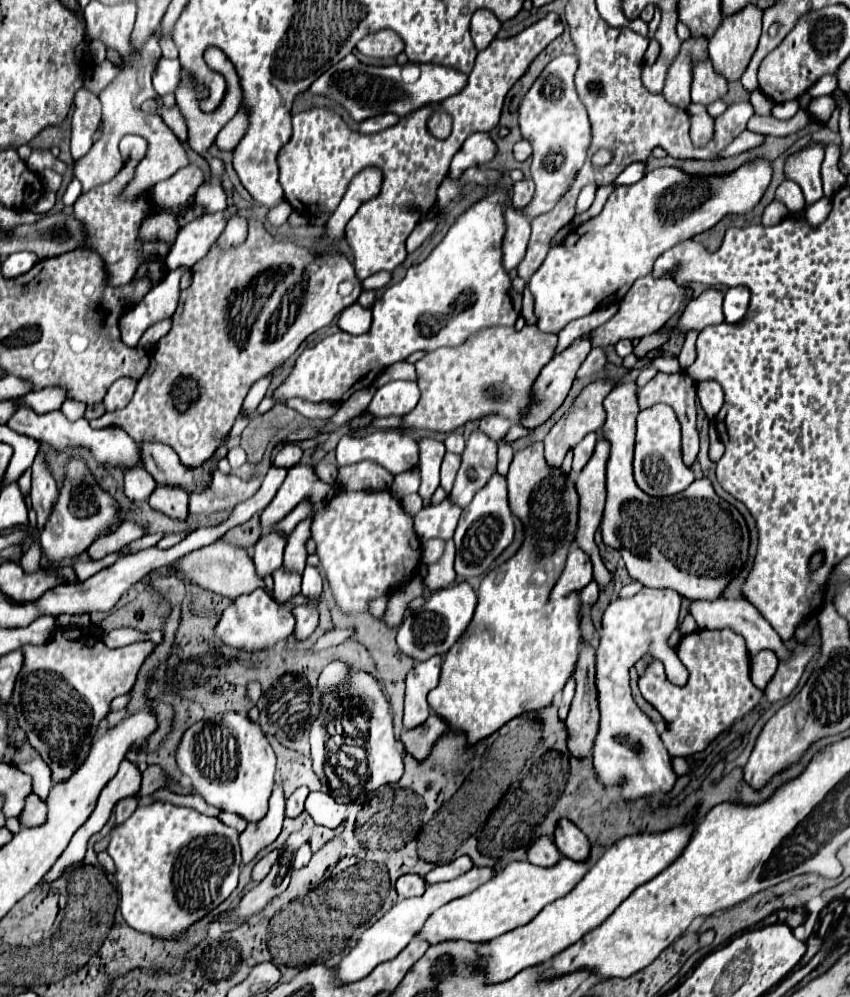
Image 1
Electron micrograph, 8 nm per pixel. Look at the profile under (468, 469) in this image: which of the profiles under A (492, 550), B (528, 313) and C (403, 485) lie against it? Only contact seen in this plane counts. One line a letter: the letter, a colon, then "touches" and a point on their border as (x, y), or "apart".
A: touches (479, 490)
B: apart
C: apart

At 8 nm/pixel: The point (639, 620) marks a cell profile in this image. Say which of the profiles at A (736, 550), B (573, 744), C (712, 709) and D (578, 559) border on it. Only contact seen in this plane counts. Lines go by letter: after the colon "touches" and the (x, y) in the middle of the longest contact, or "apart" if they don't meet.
A: touches (666, 588)
B: touches (597, 702)
C: touches (665, 672)
D: apart

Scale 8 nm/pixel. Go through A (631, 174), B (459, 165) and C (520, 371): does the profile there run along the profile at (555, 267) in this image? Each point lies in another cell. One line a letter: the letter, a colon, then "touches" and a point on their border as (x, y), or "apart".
A: touches (629, 184)
B: apart
C: touches (545, 332)

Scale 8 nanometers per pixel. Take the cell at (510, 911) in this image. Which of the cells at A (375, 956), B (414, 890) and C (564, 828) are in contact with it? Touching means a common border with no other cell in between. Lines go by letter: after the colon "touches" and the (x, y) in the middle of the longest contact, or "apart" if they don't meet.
A: touches (453, 900)
B: apart
C: touches (577, 860)

